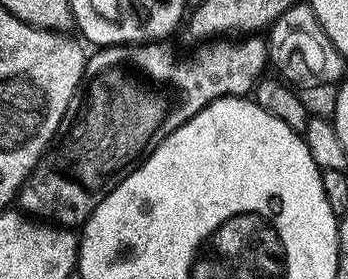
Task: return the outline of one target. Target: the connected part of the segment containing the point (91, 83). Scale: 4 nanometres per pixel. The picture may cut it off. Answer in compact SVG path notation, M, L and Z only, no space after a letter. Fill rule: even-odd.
M257 33L238 39L241 39L238 43L225 43L229 41L206 42L204 45L198 46L201 48L190 59L176 59L165 48L166 44L161 41L150 41L140 45L114 45L94 50L97 52L94 55L92 52L85 60L84 80L75 96L75 101L70 103L69 108L65 110L65 116L61 122L61 127L57 130L56 139L53 140L49 150L41 156L40 161L37 163L37 168L33 170L33 174L25 178L25 183L19 192L20 210L30 217L36 217L38 220L48 221L50 224L70 229L77 229L84 225L91 217L91 213L99 205L99 201L103 201L103 197L107 197L107 193L111 189L119 186L121 180L129 174L131 168L140 163L146 155L153 152L171 132L182 127L189 119L194 119L209 104L224 101L230 97L248 96L256 88L257 82L266 74L265 67L270 66L268 42Z

